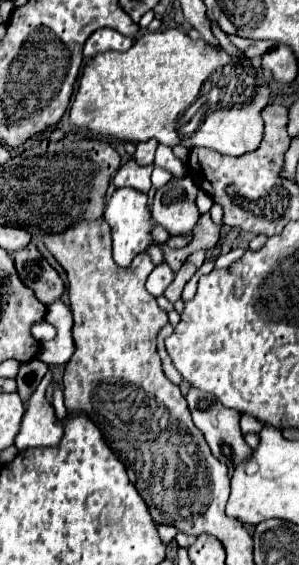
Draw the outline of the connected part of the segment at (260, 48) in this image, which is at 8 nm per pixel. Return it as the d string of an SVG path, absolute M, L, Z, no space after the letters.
M229 36L231 38L231 42L241 50L241 52L245 52L247 54L247 58L249 60L253 60L253 58L261 58L267 50L271 50L275 44L273 42L259 42L259 40L245 40L245 38L237 38L237 36Z

